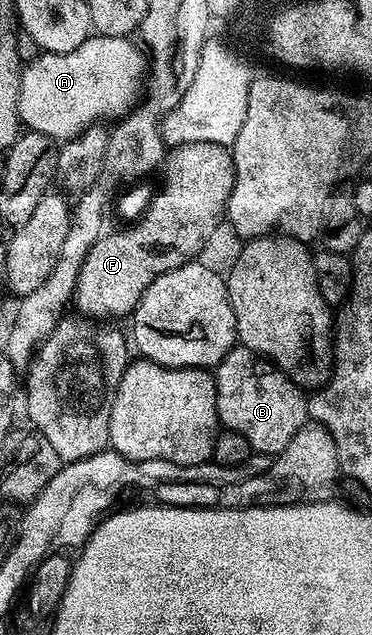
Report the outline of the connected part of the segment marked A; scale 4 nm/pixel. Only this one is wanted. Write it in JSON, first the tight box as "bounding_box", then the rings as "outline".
{"bounding_box":[19,36,148,142],"outline":[[[91,36],[80,44],[80,48],[72,48],[72,52],[39,53],[23,67],[19,121],[29,131],[38,131],[63,142],[101,123],[104,120],[101,118],[125,118],[139,105],[148,74],[147,55],[130,41],[129,37]]]}

